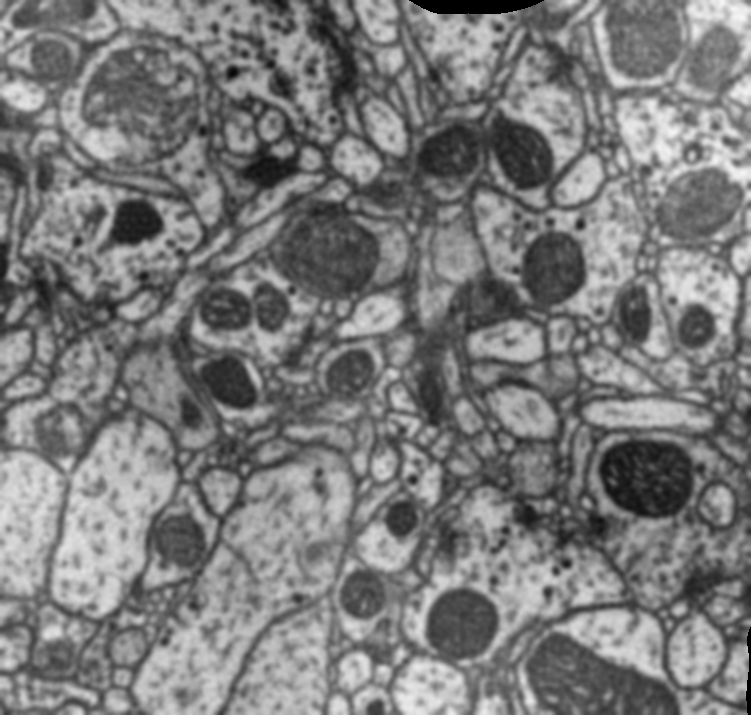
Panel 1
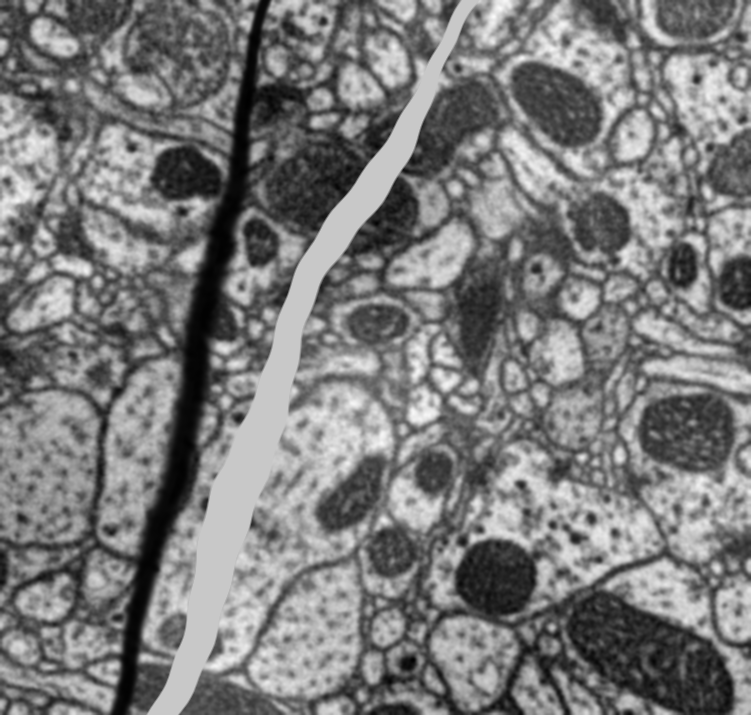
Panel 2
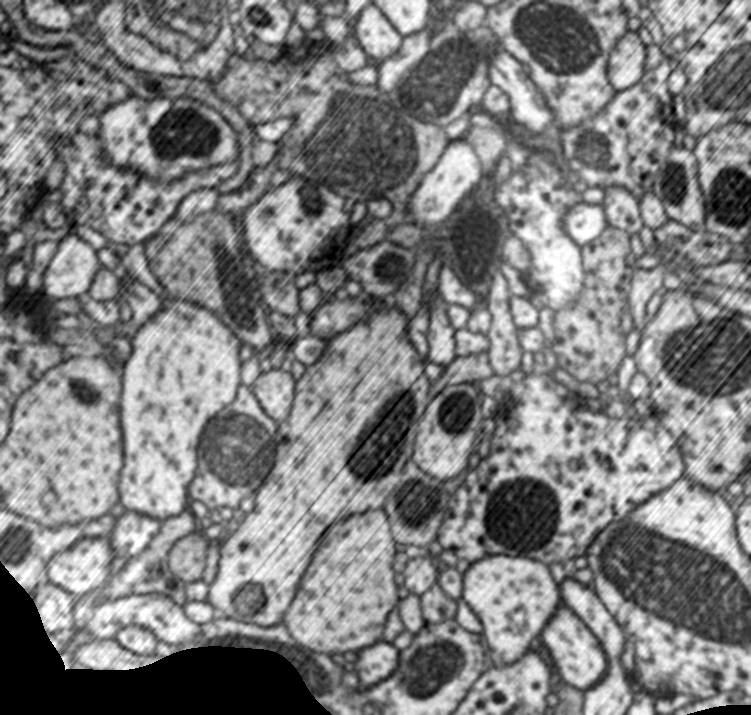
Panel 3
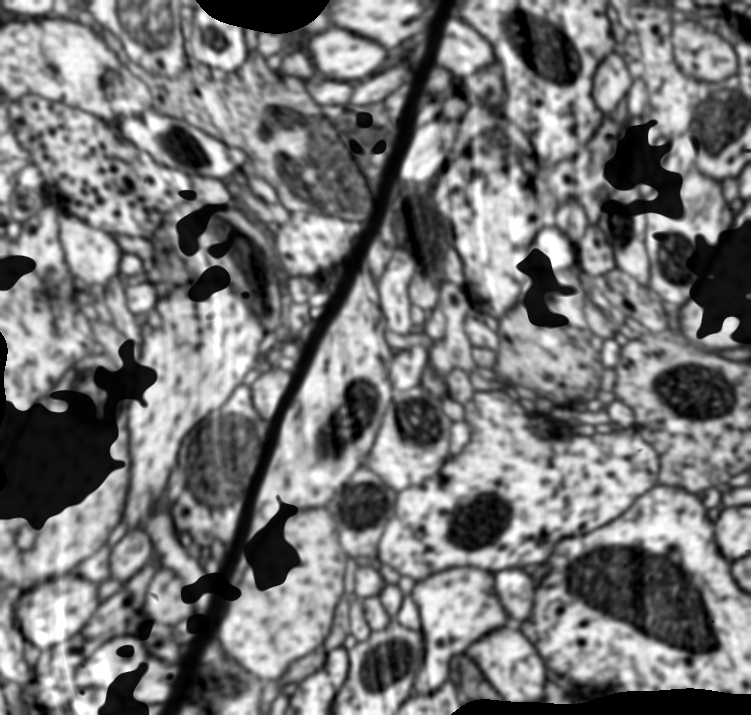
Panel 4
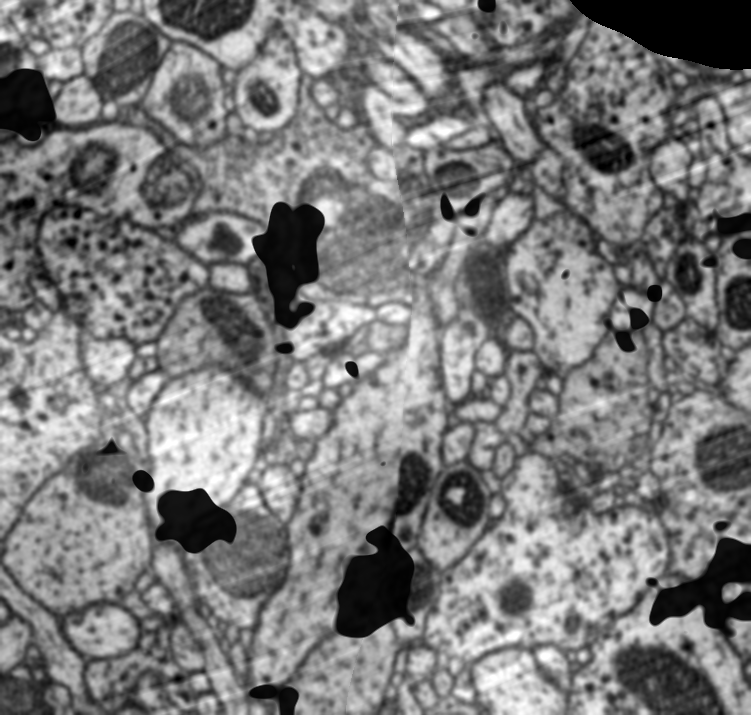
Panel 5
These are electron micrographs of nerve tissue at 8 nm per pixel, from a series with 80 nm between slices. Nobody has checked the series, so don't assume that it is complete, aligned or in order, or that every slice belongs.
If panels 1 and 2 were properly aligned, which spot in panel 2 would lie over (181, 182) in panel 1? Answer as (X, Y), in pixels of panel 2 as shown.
(225, 130)

